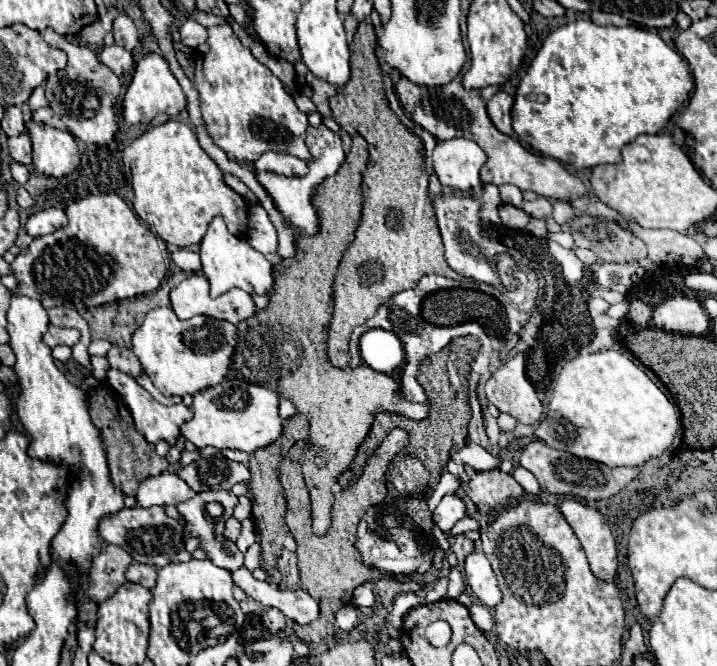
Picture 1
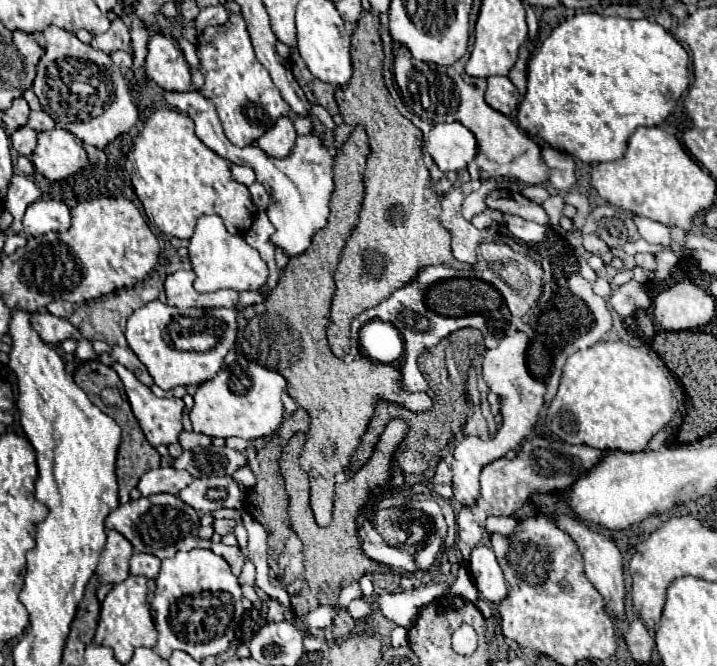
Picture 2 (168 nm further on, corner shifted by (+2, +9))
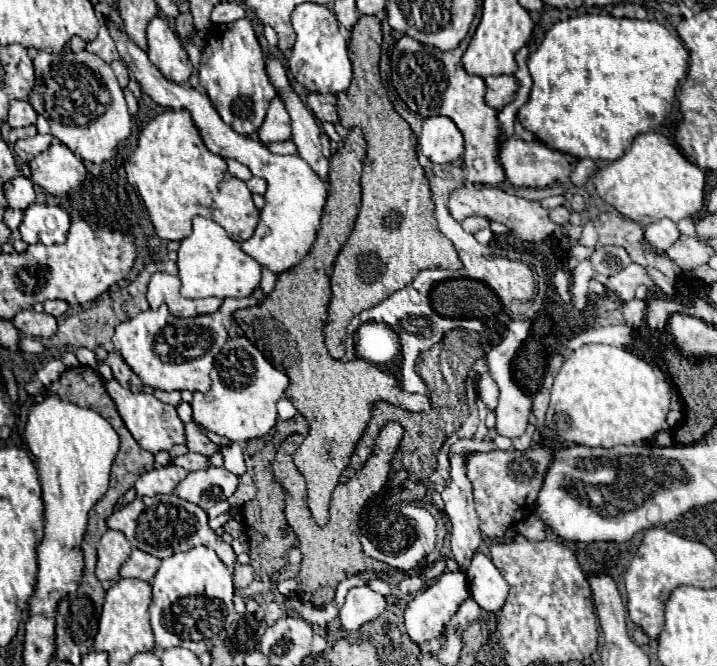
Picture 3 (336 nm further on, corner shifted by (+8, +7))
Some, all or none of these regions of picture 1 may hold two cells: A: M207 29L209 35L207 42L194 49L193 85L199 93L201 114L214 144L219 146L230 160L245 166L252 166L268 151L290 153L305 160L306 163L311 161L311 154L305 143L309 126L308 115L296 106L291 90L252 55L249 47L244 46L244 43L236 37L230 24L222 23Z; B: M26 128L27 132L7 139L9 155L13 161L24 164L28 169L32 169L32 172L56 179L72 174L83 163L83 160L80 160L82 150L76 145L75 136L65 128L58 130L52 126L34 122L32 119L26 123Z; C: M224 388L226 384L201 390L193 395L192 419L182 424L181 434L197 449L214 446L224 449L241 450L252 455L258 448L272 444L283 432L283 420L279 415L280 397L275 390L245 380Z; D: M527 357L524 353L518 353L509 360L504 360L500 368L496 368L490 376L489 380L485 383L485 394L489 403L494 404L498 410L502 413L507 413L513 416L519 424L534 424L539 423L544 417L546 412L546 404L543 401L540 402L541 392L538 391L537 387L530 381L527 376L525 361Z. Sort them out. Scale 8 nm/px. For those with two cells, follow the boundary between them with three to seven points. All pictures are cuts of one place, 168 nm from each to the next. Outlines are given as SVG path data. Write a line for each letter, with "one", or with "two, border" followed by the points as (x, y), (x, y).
A: one
B: two, border (27, 130), (32, 146), (32, 168)
C: one
D: one

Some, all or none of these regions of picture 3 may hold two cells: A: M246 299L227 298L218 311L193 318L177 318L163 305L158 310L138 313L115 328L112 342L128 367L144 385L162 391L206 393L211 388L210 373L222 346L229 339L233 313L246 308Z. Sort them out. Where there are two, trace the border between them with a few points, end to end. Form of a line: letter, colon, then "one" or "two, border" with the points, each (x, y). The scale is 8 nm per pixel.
A: one

